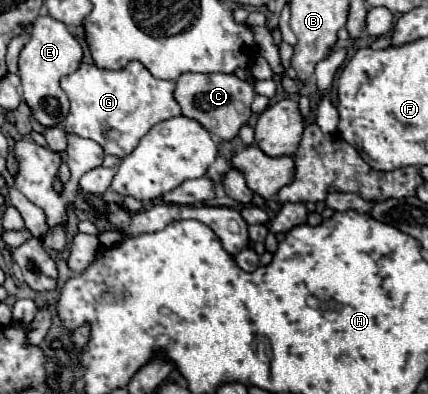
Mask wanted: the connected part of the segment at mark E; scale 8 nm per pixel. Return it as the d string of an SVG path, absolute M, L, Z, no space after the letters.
M50 16L36 18L36 22L32 24L30 42L20 52L18 76L22 82L24 100L30 106L34 120L38 120L44 128L54 128L54 126L62 128L70 106L68 106L68 96L60 88L60 78L64 74L76 72L80 62L82 62L82 46L68 32L68 28Z

